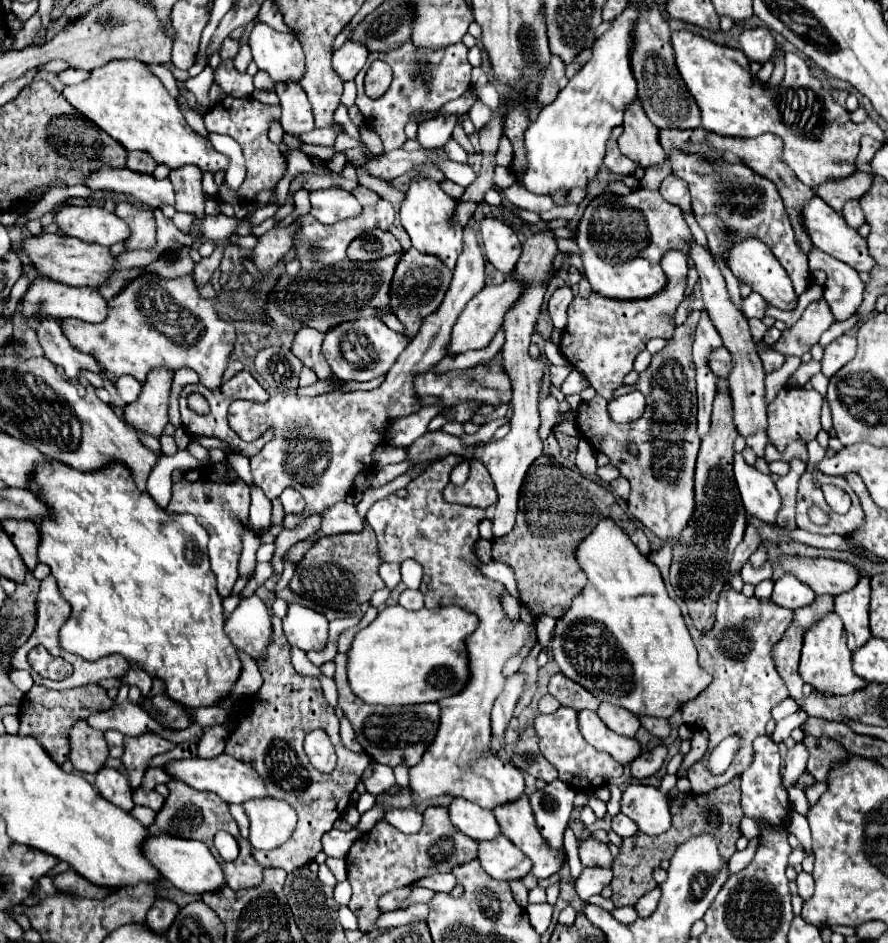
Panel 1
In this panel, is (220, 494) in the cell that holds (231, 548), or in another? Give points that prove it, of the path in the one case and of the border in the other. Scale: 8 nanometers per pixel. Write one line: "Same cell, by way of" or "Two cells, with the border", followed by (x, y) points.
Same cell, by way of (218, 521)

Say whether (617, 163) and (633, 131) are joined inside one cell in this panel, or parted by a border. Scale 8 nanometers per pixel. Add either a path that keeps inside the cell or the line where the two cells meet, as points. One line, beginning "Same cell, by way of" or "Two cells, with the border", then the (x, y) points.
Two cells, with the border (622, 126), (623, 133), (618, 139), (618, 147), (626, 157), (629, 157), (629, 160), (638, 164), (639, 167)

